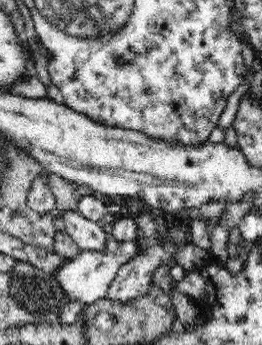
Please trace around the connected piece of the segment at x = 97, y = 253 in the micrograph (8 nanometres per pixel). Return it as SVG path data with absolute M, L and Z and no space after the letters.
M108 236L103 250L80 251L76 257L63 261L53 272L54 279L64 292L67 302L80 302L80 304L88 305L107 296L107 289L113 278L117 276L118 270L135 255L138 255L136 238L129 242L119 242L113 236Z

